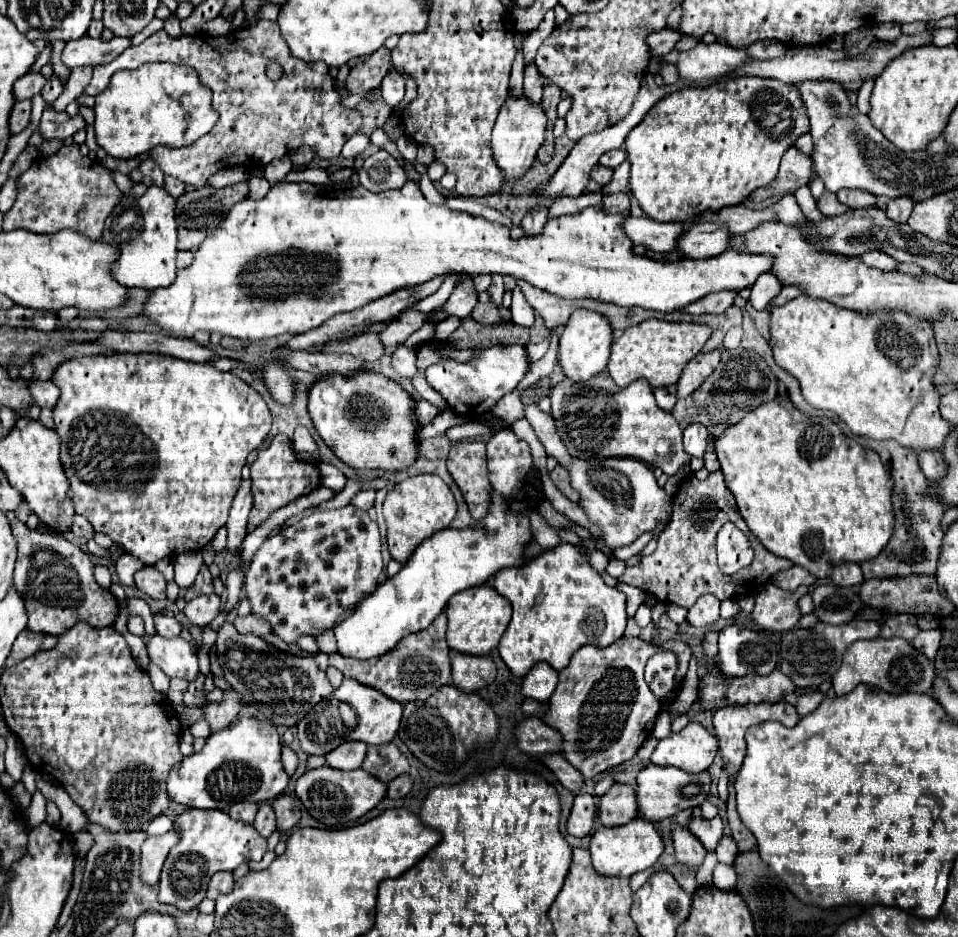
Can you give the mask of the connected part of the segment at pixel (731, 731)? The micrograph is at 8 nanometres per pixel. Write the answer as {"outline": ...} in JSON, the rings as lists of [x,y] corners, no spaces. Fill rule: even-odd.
{"outline":[[[778,701],[778,703],[748,703],[748,705],[726,705],[726,707],[720,707],[716,709],[714,713],[714,731],[716,731],[716,737],[720,741],[720,751],[722,751],[722,763],[724,767],[728,769],[730,775],[738,773],[740,771],[740,765],[746,757],[746,731],[748,727],[752,725],[758,725],[758,723],[764,723],[764,721],[780,721],[782,725],[786,727],[792,727],[798,723],[798,713],[796,713],[796,707],[786,703],[786,701]]]}

